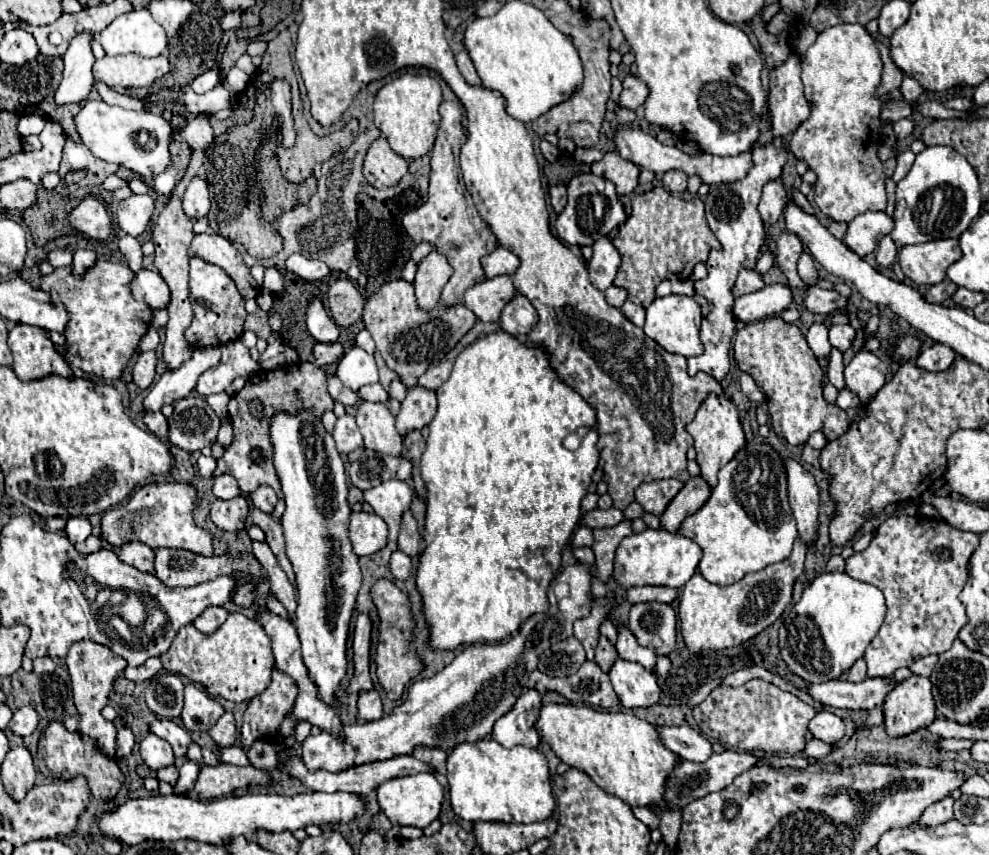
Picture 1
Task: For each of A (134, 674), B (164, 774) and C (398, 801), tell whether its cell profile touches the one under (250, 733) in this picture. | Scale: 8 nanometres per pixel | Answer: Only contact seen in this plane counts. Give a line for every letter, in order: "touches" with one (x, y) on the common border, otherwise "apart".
A: apart
B: apart
C: apart

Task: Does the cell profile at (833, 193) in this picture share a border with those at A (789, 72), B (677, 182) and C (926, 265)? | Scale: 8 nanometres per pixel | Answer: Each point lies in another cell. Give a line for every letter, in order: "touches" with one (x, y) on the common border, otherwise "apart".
A: touches (804, 95)
B: apart
C: apart

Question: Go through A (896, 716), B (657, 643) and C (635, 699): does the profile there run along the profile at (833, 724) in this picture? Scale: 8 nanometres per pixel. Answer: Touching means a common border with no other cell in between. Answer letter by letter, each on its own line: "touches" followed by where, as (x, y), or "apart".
A: apart
B: apart
C: apart

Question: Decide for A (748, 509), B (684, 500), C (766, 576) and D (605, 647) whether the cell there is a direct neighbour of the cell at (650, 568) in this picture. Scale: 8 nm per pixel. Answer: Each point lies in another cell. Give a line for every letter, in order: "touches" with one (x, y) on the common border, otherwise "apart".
A: touches (696, 543)
B: touches (668, 530)
C: touches (687, 581)
D: apart

